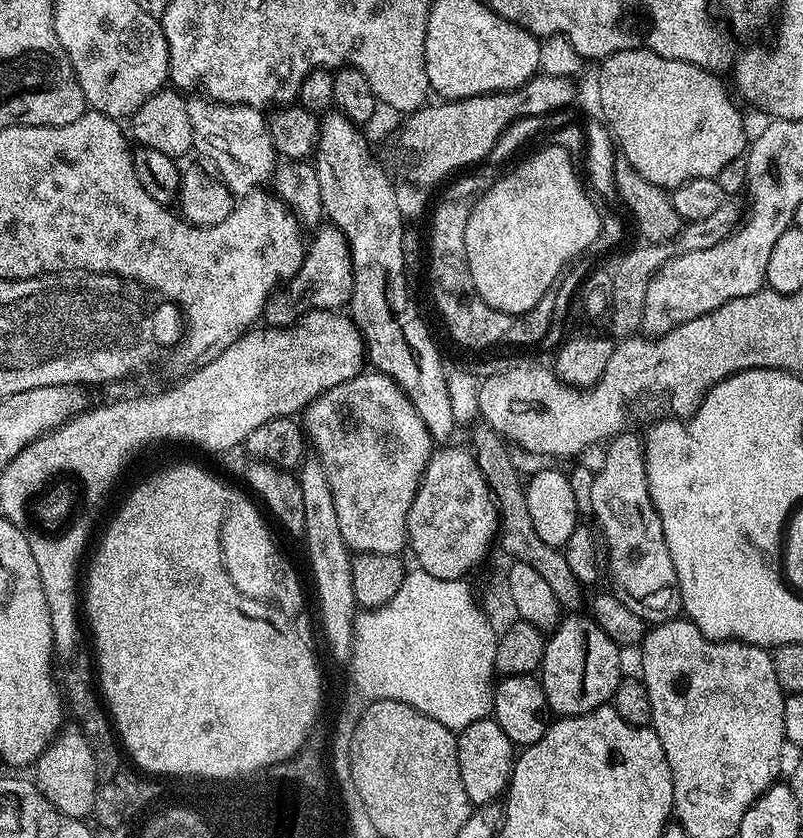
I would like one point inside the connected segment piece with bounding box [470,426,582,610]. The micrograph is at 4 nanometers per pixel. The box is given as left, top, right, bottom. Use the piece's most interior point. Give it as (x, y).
(516, 534)

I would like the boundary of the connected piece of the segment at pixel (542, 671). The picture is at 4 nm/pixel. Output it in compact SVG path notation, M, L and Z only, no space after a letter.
M580 614L565 615L555 631L547 637L544 657L538 669L538 679L544 687L546 702L557 717L581 716L587 712L593 712L595 708L605 707L611 701L614 690L618 690L622 679L622 671L620 672L621 646L612 641L599 628L591 615L576 615Z

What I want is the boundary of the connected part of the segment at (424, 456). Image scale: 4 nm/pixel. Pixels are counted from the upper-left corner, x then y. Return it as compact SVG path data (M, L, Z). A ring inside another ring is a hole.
M365 370L350 382L334 386L316 397L302 413L302 428L311 447L312 444L316 447L315 455L326 470L338 526L342 526L342 538L349 549L353 553L373 552L391 556L403 553L408 539L410 506L434 451L434 441L426 430L426 422L422 422L418 410L414 410L404 391L386 374Z

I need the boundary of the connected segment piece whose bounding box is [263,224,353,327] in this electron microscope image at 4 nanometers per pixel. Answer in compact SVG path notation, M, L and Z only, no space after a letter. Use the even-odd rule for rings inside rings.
M331 224L321 225L307 245L302 266L287 284L274 292L264 306L263 319L269 327L284 327L311 311L337 311L352 298L353 264L345 236Z

